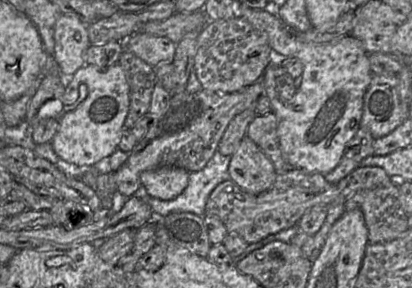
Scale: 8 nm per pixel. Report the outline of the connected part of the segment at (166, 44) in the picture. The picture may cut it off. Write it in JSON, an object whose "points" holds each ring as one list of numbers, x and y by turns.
{"points":[[135,32,121,41,123,50,131,51,151,66,172,63,177,47,177,43,166,37,145,32]]}

